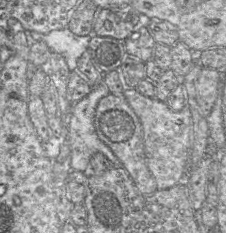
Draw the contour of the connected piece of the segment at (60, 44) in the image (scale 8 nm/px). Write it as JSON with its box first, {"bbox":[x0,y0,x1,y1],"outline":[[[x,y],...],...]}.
{"bbox":[43,29,90,71],"outline":[[[69,29],[54,30],[43,34],[50,50],[64,57],[70,71],[77,69],[78,59],[88,49],[90,36],[78,36]]]}

